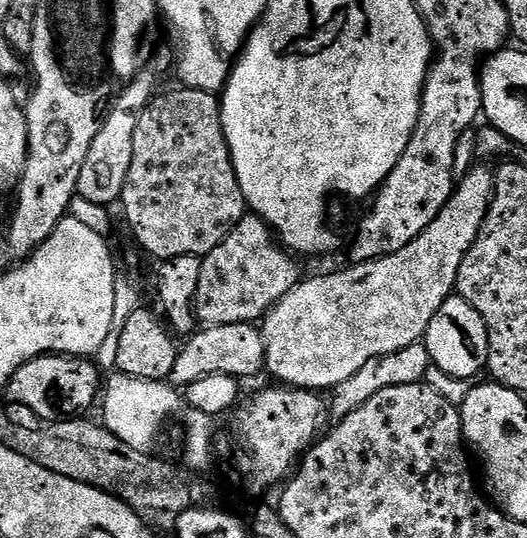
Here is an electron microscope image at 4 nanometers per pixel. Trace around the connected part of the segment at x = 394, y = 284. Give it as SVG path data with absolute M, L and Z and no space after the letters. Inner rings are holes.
M472 166L458 177L455 191L451 193L449 202L445 202L441 214L437 214L437 218L433 218L433 222L429 222L427 229L413 238L409 246L397 250L397 254L370 260L367 264L352 263L351 268L331 272L328 276L300 279L261 321L266 371L271 371L283 386L334 390L353 378L365 362L380 360L397 350L405 350L405 346L420 343L426 337L429 322L433 322L433 314L437 314L455 292L459 267L479 236L494 192L494 171L487 166Z

